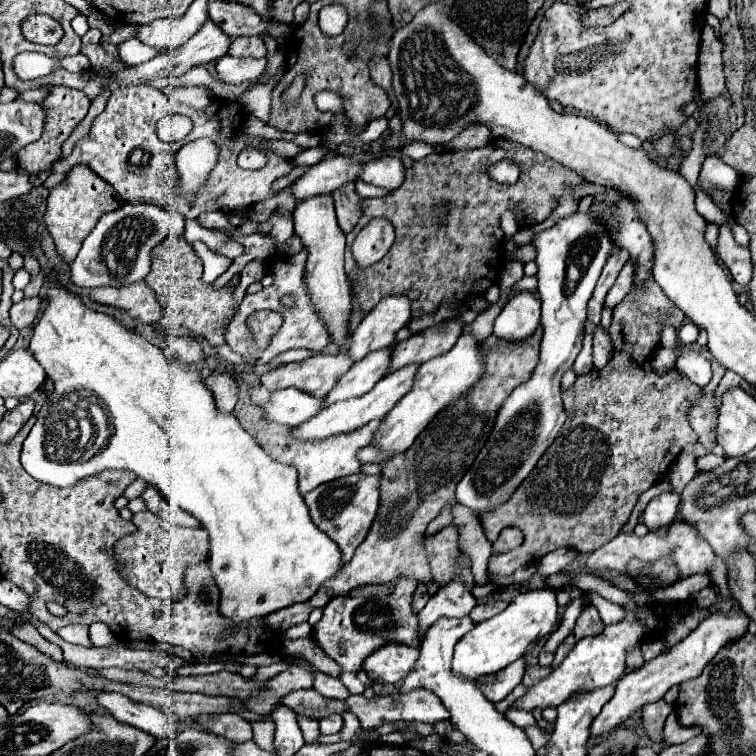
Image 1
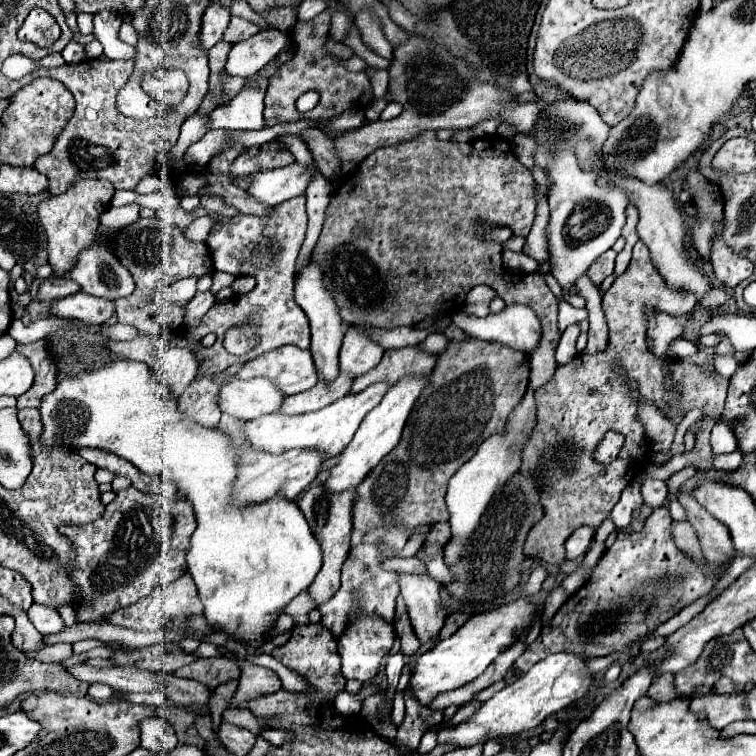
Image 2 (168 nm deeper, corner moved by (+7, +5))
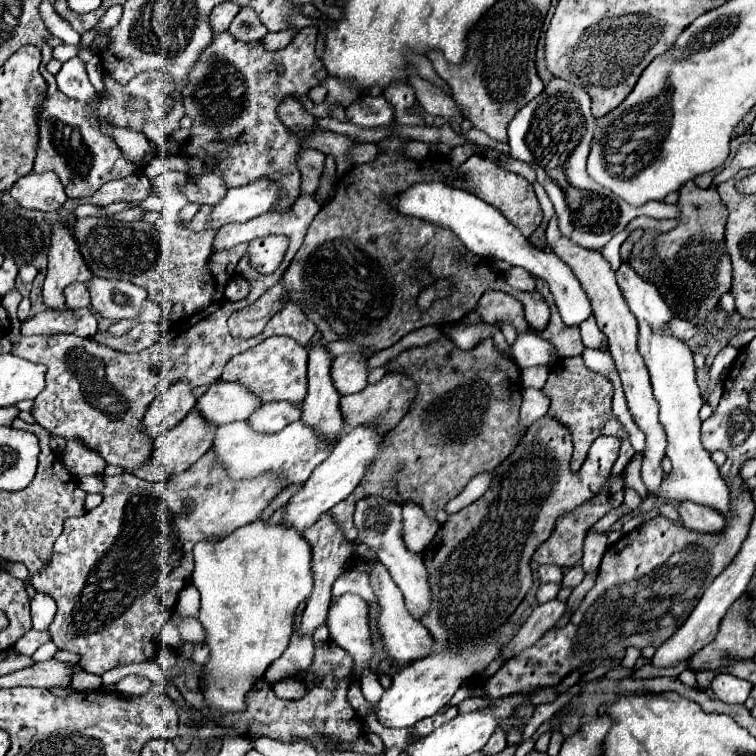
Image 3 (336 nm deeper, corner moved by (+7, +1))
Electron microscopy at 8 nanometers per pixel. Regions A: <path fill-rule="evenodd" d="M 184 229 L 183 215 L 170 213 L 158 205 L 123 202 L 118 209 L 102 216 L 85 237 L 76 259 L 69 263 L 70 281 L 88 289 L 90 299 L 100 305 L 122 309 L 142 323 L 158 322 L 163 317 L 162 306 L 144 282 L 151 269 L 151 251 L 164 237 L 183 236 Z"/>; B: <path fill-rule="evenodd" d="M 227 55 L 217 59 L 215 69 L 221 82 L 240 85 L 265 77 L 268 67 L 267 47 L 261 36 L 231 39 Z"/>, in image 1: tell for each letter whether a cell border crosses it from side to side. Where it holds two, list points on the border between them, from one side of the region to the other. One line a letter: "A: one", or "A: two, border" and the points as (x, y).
A: two, border (143, 280), (120, 287), (98, 286), (89, 290)
B: two, border (227, 54), (229, 53), (234, 56), (249, 55), (256, 58), (266, 56)

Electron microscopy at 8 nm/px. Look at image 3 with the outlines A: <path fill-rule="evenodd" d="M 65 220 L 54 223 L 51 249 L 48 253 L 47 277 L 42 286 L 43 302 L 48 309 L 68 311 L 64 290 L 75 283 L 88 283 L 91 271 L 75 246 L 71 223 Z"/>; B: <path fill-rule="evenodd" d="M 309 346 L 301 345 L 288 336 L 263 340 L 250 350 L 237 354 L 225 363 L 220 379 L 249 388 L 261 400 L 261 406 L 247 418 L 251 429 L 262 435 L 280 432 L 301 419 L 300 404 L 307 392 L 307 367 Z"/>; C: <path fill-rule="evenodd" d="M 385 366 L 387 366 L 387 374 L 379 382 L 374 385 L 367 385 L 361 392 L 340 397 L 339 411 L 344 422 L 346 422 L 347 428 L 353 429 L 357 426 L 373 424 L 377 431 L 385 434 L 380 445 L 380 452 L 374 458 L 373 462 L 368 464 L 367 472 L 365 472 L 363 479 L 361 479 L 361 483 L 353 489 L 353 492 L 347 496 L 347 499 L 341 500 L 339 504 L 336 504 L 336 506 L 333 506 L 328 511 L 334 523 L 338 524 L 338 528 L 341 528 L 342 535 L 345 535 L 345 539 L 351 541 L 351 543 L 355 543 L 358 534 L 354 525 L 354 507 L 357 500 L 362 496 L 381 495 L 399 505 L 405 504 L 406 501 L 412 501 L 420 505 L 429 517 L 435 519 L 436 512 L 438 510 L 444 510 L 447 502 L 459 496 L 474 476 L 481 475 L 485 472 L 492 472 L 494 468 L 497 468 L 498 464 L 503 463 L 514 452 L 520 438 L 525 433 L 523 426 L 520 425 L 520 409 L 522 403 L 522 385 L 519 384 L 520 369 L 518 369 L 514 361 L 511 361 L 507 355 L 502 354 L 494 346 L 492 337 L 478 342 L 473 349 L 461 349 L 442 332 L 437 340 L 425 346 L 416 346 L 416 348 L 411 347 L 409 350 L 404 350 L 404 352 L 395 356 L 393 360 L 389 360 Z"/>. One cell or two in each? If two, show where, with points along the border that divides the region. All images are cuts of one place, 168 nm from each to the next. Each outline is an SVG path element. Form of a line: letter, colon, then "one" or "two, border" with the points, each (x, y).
A: one
B: two, border (261, 403), (283, 400), (299, 405)
C: two, border (387, 373), (394, 371), (404, 373), (415, 385), (415, 394), (404, 415), (385, 434)

